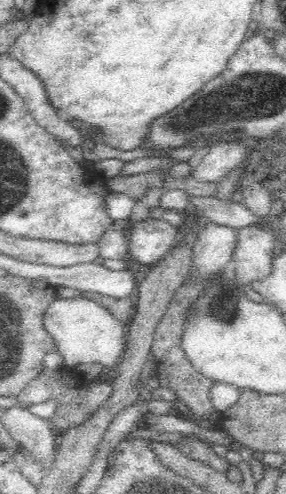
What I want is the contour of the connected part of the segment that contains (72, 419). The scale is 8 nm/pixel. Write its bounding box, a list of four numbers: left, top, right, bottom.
[17,370,113,434]

